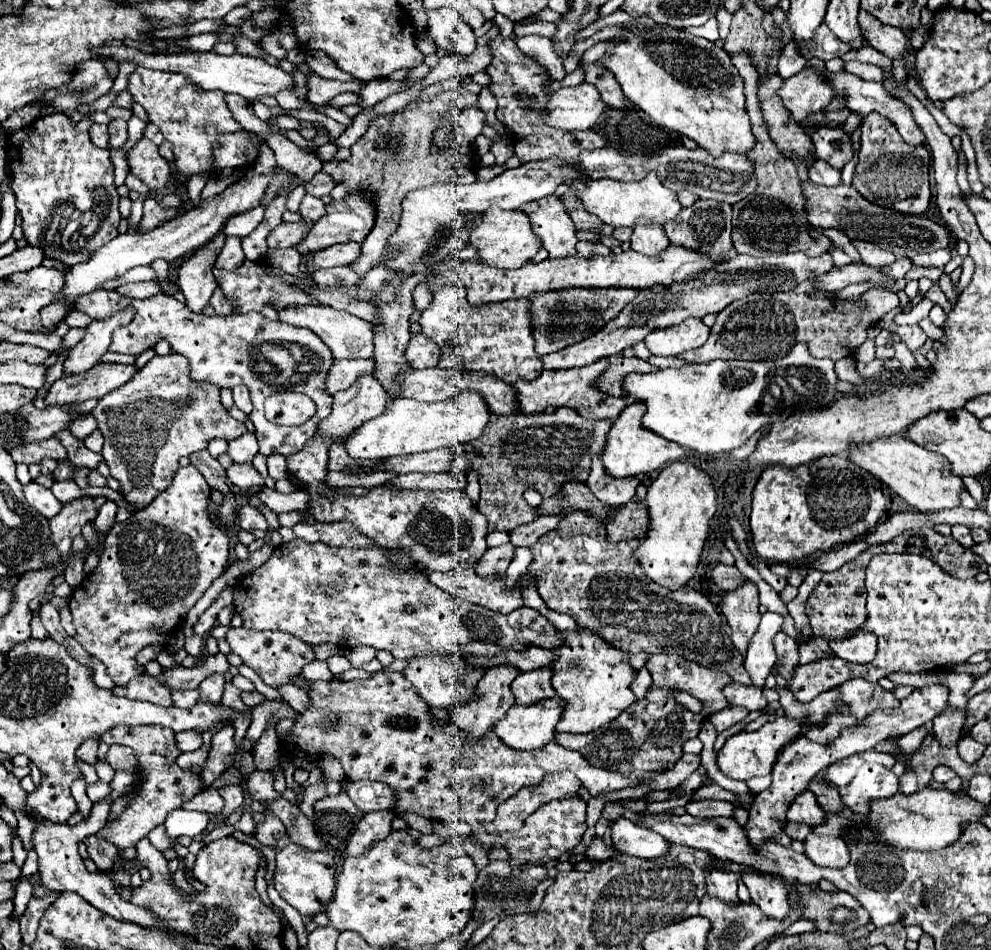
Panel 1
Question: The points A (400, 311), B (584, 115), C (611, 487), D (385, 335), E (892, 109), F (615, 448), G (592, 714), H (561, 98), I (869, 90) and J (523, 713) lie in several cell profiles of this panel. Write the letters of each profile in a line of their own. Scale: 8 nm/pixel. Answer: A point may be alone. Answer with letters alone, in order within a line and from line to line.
A D
B H
C
E I
F
G
J

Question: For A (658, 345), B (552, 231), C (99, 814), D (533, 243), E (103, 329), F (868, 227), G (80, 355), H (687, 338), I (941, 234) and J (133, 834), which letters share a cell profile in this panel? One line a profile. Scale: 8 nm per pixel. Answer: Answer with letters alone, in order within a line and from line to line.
A H
B
C
D
E G
F I
J

